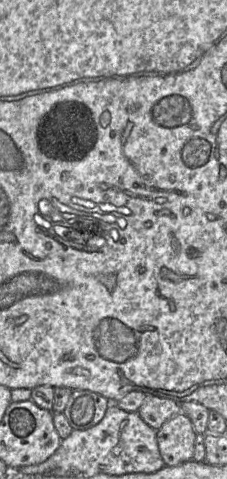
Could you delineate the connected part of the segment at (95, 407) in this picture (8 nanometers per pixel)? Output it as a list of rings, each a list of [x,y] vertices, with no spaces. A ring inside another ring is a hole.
[[[73,390],[63,411],[69,425],[85,430],[98,424],[112,402],[89,390]]]

